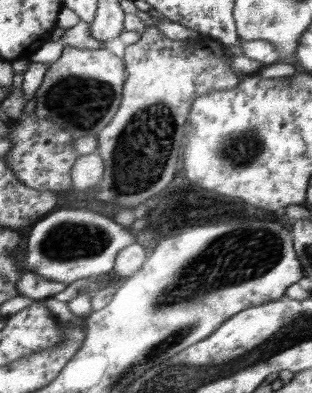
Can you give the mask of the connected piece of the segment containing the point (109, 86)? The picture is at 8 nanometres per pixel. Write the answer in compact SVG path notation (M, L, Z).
M66 46L58 60L49 63L48 70L44 74L42 84L36 90L34 102L36 102L35 114L42 120L51 121L52 124L64 128L76 139L81 136L96 136L110 123L119 110L119 104L123 98L123 84L127 81L126 62L120 59L105 46L98 49L72 48Z

